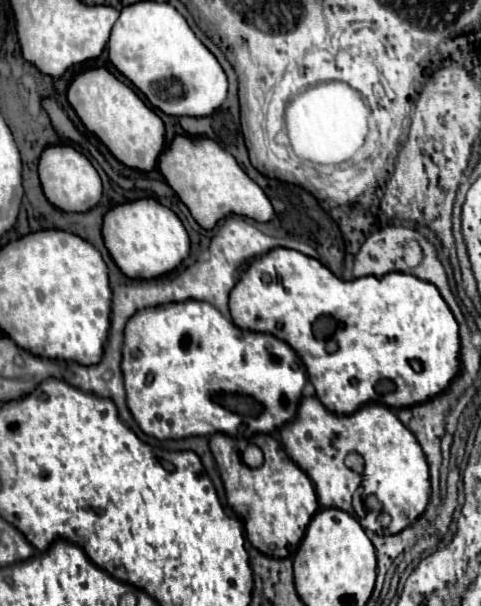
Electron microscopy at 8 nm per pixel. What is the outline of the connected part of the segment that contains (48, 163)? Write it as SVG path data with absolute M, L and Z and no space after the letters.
M49 145L39 157L39 179L49 203L61 211L89 211L101 199L101 177L91 161L71 145Z

